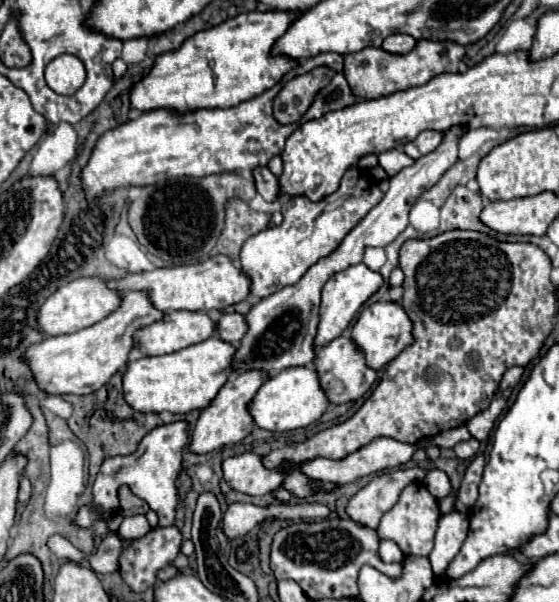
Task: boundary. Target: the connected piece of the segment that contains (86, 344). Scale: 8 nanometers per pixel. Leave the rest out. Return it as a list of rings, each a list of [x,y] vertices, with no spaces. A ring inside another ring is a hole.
[[[130,291],[122,295],[122,305],[110,313],[100,323],[80,329],[70,335],[46,337],[42,343],[32,345],[24,359],[30,363],[30,369],[38,381],[38,385],[52,395],[86,395],[100,389],[116,371],[124,369],[128,363],[128,355],[134,349],[134,331],[160,321],[164,313],[150,305],[150,293],[146,291]]]

